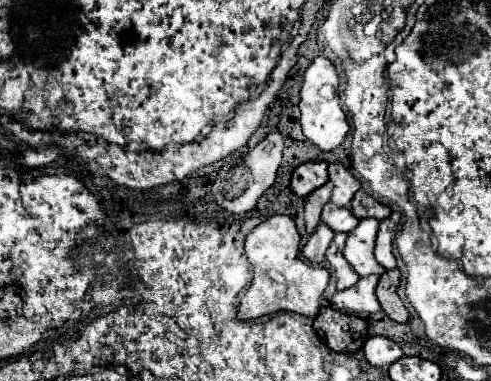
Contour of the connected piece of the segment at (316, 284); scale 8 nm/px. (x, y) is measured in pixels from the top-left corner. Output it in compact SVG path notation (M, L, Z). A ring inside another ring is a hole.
M271 216L247 234L245 252L255 270L255 278L247 294L239 302L237 308L239 320L243 322L257 320L275 312L295 312L315 318L315 314L319 312L321 294L329 282L329 272L323 266L311 266L299 260L297 248L299 248L299 232L289 216ZM263 272L267 272L269 278L265 278Z

